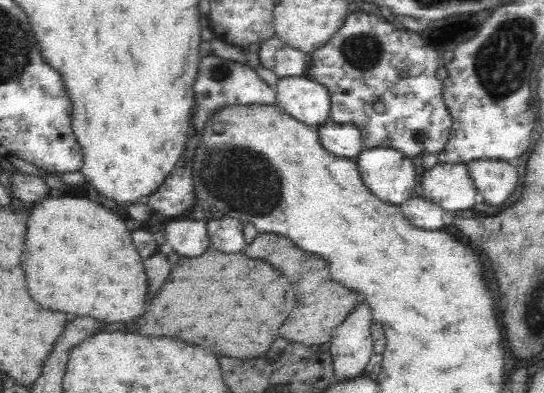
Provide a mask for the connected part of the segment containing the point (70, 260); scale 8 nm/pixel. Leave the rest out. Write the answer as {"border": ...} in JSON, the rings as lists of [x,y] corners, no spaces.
{"border":[[[51,192],[40,201],[37,201],[36,205],[32,207],[29,216],[27,216],[26,237],[24,237],[22,255],[20,255],[20,261],[22,261],[20,267],[22,267],[22,271],[24,271],[26,291],[30,293],[30,297],[34,299],[34,303],[38,303],[38,305],[42,305],[42,307],[56,309],[56,311],[74,313],[74,315],[80,316],[92,315],[92,317],[110,320],[110,323],[132,320],[132,317],[137,317],[138,313],[142,311],[142,307],[144,307],[142,303],[148,301],[148,299],[144,299],[147,277],[144,275],[144,269],[142,269],[143,259],[138,257],[138,253],[136,253],[134,245],[132,245],[130,235],[131,232],[122,219],[108,208],[104,208],[104,206],[98,204],[98,202],[93,202],[89,200],[89,198],[70,195],[67,192]]]}

